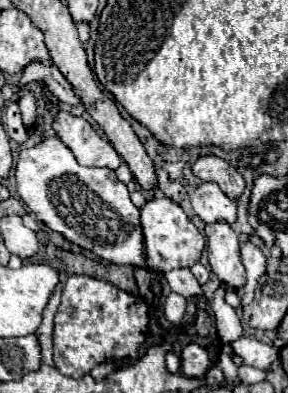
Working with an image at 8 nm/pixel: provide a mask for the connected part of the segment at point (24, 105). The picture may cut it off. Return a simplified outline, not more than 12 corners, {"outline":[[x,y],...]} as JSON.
{"outline":[[27,92],[19,98],[25,128],[35,126],[35,96]]}

